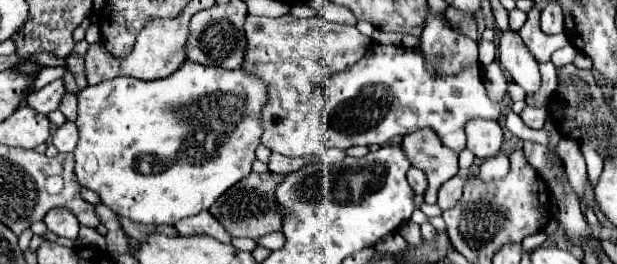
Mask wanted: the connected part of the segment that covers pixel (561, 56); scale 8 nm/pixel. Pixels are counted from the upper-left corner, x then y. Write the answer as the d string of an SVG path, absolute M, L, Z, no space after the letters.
M568 44L568 46L564 46L564 48L560 48L560 50L556 50L556 52L552 54L552 62L560 68L560 66L572 62L576 54L578 54L578 50L576 50L572 44Z

